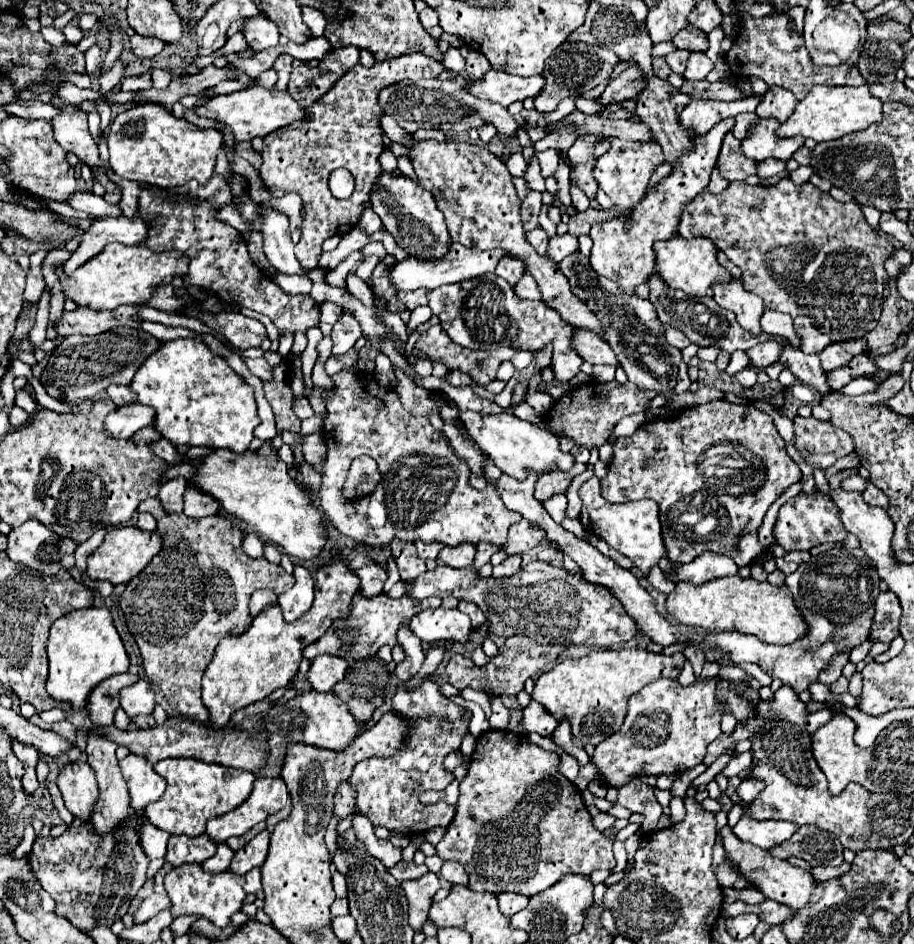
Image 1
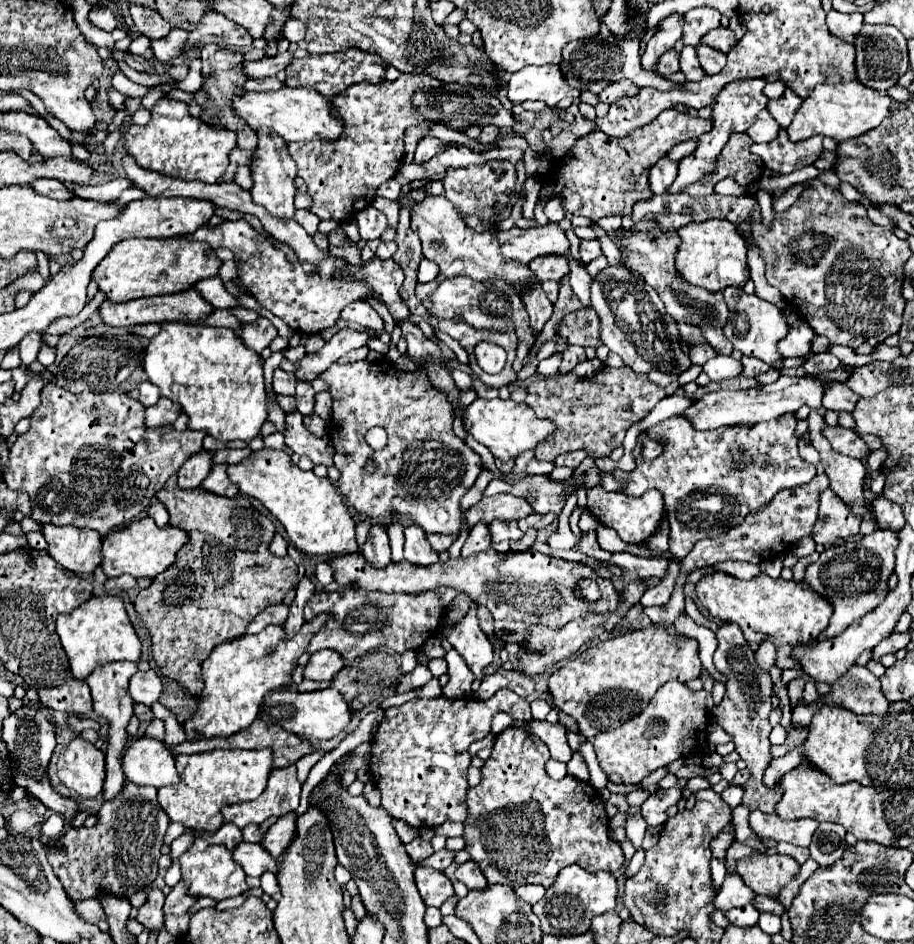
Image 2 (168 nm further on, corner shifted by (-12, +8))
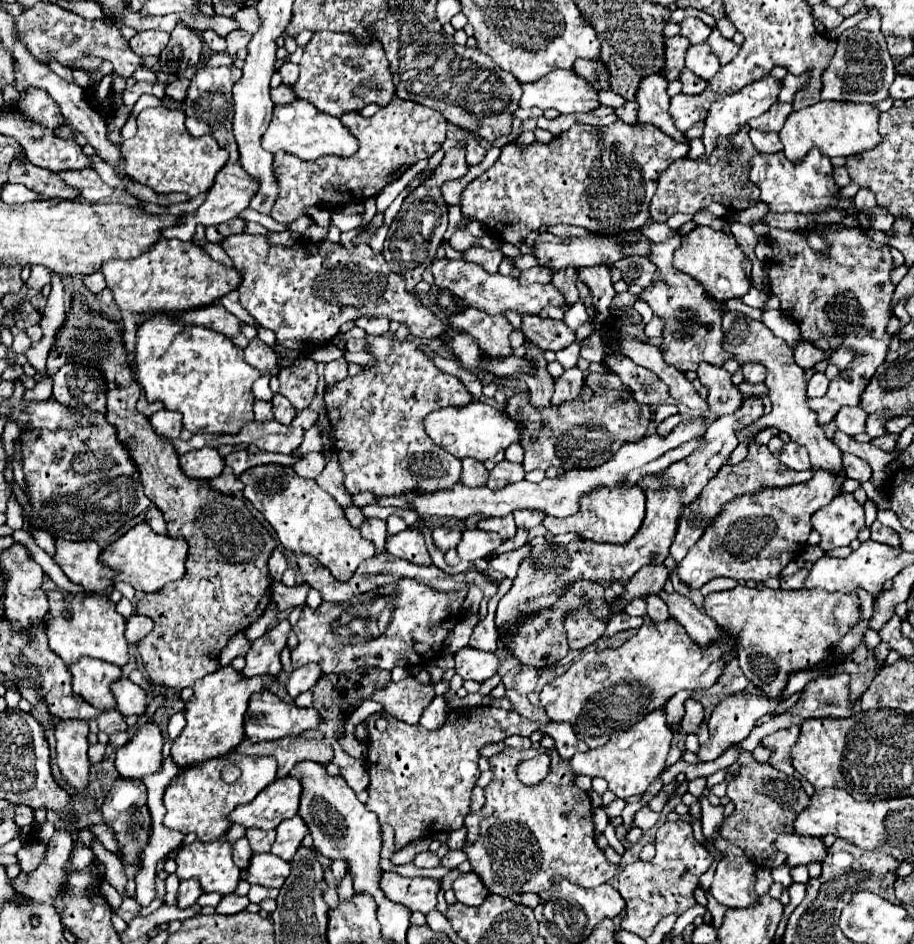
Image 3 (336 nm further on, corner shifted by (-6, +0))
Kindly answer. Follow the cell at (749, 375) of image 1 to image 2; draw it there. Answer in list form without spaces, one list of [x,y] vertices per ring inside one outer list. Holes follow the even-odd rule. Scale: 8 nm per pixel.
[[[743,357],[741,363],[743,363],[743,375],[745,377],[757,377],[757,375],[769,371],[769,365],[755,359],[755,357]]]

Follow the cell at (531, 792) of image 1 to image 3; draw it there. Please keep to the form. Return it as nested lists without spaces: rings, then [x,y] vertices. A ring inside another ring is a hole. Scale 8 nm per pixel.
[[[505,747],[501,753],[489,757],[489,765],[493,771],[493,781],[485,787],[485,805],[479,811],[473,811],[465,817],[465,845],[463,853],[469,857],[473,873],[481,877],[489,893],[497,895],[513,895],[513,893],[543,893],[553,883],[567,879],[581,887],[599,887],[611,881],[619,873],[619,865],[611,863],[603,849],[595,843],[595,827],[593,827],[593,809],[591,799],[585,791],[573,785],[573,773],[569,763],[559,757],[556,749],[546,750],[529,748],[517,751],[513,747]],[[547,754],[551,759],[551,767],[547,777],[537,785],[523,785],[517,779],[517,765],[525,759],[533,759],[537,755]]]

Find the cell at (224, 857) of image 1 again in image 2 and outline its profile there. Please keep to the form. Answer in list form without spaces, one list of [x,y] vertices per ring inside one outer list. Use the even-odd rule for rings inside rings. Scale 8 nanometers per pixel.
[[[245,841],[233,851],[233,859],[243,867],[247,875],[253,875],[253,877],[261,877],[265,871],[277,873],[281,863],[279,859],[271,857],[267,849],[263,849],[261,845],[253,845]]]

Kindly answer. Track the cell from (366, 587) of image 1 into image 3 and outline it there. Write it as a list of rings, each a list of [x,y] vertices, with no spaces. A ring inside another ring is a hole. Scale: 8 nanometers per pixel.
[[[365,519],[365,523],[361,525],[361,535],[375,545],[377,555],[385,553],[385,537],[387,537],[385,521],[381,521],[381,519]]]

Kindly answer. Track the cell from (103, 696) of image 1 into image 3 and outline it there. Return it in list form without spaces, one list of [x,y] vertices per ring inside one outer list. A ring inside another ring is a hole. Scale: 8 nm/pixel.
[[[83,657],[81,661],[77,661],[77,665],[71,665],[69,671],[73,675],[73,691],[79,697],[83,697],[89,705],[97,707],[99,711],[115,709],[111,685],[121,677],[121,669],[117,665]]]

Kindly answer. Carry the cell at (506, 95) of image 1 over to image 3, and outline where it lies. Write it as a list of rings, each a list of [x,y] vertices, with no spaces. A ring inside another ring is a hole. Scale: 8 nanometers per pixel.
[[[553,71],[543,75],[535,83],[523,83],[521,85],[523,95],[519,101],[519,107],[539,107],[545,109],[557,109],[559,113],[587,113],[595,107],[599,107],[597,91],[585,83],[581,77],[577,77],[573,71]]]

